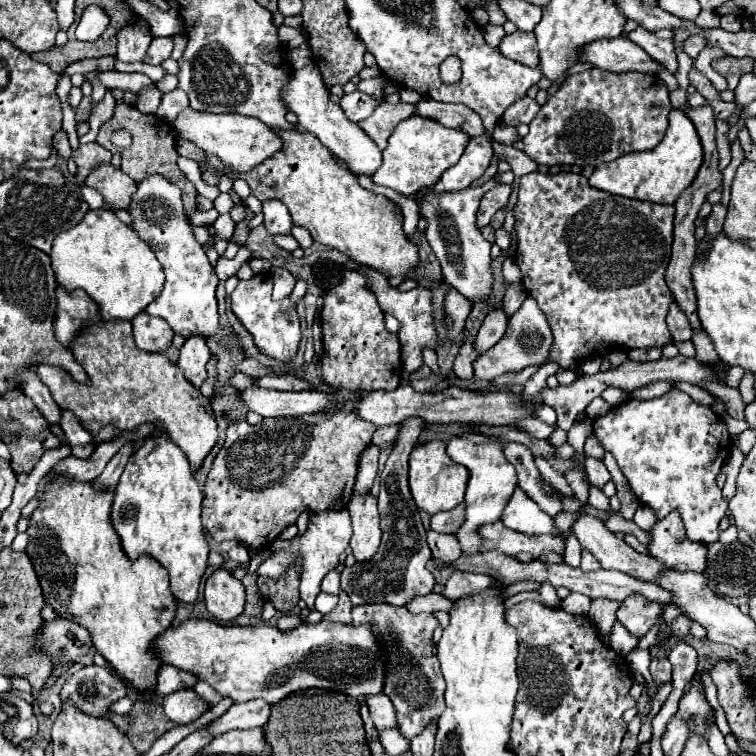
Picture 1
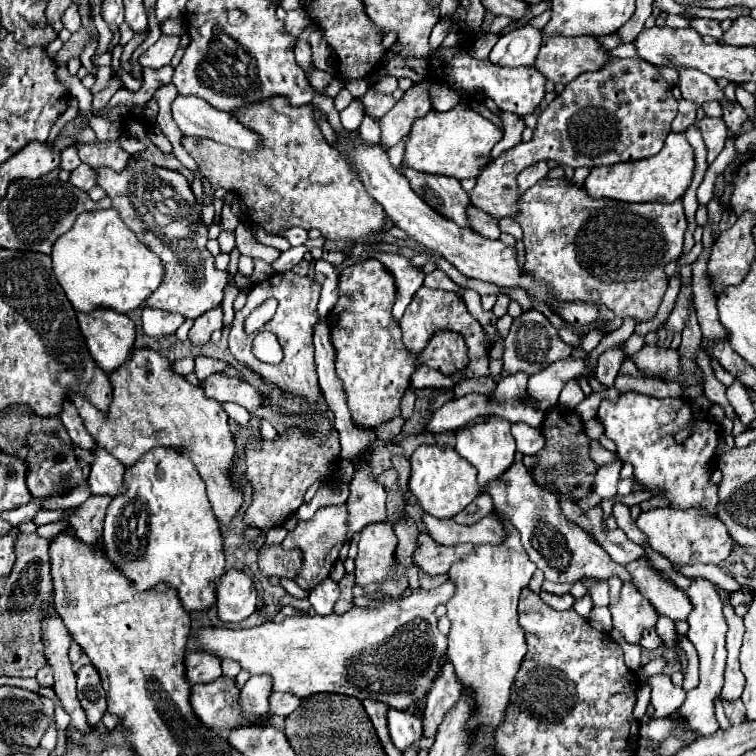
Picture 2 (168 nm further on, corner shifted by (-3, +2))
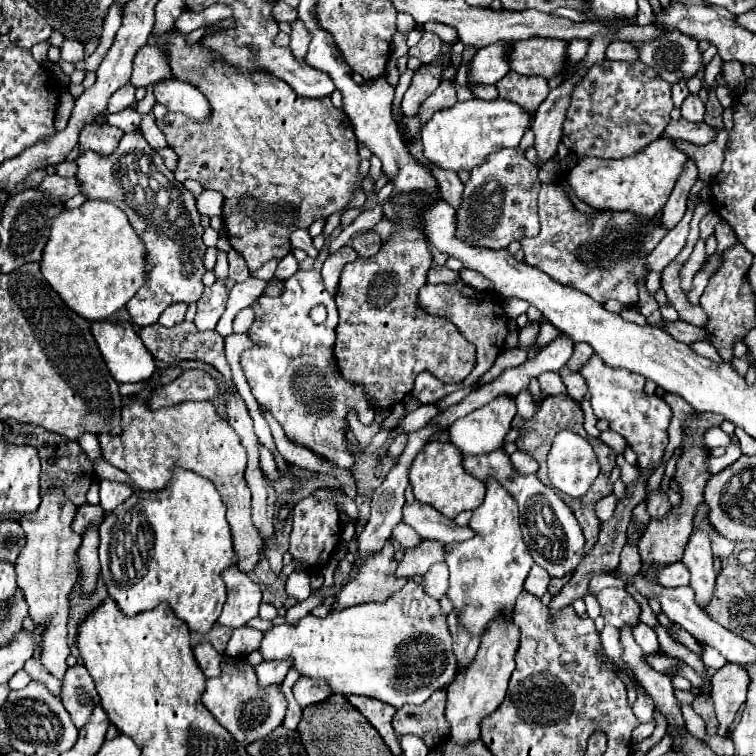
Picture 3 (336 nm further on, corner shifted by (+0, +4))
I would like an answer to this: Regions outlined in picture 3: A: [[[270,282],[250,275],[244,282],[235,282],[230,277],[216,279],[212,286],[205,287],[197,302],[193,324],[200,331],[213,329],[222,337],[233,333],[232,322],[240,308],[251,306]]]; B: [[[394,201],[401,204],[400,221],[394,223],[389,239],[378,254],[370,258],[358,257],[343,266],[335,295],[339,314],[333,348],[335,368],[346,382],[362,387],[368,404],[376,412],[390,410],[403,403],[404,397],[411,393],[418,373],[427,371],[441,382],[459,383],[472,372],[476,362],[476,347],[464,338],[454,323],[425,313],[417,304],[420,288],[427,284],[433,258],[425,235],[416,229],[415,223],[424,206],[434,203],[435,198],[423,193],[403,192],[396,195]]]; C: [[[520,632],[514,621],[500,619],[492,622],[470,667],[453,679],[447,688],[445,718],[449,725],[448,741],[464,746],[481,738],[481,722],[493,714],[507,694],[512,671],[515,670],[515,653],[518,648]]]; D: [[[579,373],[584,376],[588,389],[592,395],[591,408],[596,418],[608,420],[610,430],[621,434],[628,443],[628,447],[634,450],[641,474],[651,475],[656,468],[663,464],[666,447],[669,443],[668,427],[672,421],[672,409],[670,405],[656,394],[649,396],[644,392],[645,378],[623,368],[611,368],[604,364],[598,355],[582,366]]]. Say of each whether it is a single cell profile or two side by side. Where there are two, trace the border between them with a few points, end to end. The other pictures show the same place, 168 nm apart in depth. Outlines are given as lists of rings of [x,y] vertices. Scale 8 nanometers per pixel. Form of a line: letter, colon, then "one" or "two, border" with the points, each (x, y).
A: two, border (236, 282), (229, 289), (225, 307), (213, 328)
B: one
C: one
D: one

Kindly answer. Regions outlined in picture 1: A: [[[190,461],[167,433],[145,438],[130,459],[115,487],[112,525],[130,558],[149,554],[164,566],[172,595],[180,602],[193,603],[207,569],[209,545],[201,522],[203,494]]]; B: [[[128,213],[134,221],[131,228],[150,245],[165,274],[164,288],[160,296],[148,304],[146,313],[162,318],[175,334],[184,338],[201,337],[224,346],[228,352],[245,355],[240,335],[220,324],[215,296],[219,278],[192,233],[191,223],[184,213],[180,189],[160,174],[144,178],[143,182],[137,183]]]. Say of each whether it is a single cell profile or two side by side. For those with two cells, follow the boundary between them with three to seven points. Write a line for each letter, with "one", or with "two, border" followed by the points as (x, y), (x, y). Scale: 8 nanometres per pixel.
A: one
B: one

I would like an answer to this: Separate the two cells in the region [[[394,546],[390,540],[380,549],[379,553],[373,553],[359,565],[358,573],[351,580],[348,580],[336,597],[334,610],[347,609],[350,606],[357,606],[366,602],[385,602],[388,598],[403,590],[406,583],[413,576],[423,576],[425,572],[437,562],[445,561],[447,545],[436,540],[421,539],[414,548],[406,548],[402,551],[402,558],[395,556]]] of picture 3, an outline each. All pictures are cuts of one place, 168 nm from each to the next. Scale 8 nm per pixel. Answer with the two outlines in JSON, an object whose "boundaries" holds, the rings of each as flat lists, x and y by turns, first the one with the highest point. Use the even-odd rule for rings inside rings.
{"boundaries":[[[421,539,414,548,402,551,402,558,398,559,396,577,423,576,425,572,437,562,445,561,447,545,436,540]],[[390,540,380,549,379,553,373,553,365,561,359,565,358,573,351,580,348,580,340,593,336,597,334,610,347,609,350,606,357,606,366,602,385,602,388,598,397,594,399,590,403,590,406,583,411,579,408,577,396,577,395,570,399,564,398,558,395,556,394,546]]]}

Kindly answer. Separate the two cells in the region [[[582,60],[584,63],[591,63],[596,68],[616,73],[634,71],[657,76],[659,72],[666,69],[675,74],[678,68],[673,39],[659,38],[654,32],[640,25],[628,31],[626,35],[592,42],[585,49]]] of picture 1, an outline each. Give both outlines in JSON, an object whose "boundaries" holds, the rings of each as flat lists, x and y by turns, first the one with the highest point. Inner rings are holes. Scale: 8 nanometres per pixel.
{"boundaries":[[[640,25,636,29,628,31,625,38,644,49,651,58,664,63,672,74,676,73,678,64,673,39,659,38,654,32]],[[625,35,592,42,585,49,582,60,596,68,616,73,634,71,657,76,667,69,664,63,651,58,644,49,625,38]]]}

